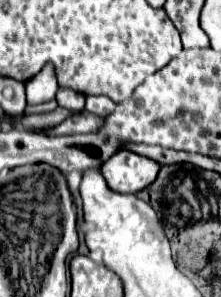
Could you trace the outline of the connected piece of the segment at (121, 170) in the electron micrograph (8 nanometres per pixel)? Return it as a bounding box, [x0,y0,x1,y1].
[102,150,160,194]

